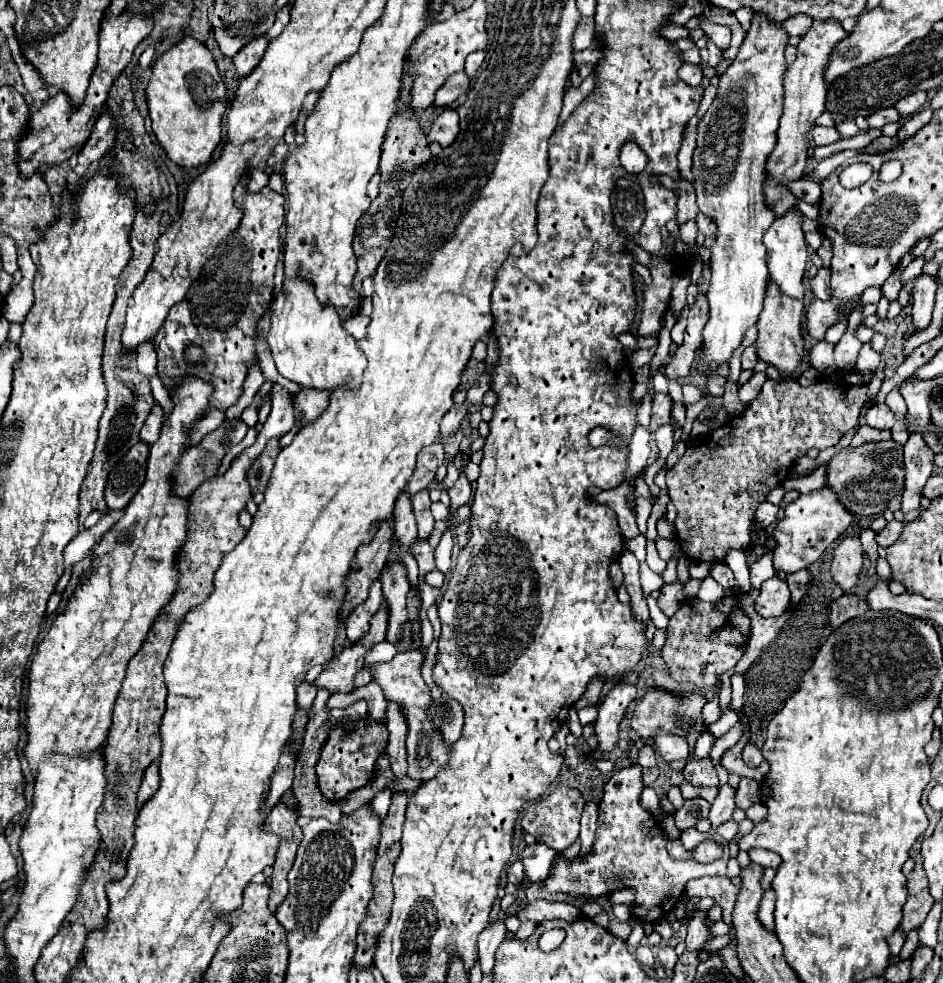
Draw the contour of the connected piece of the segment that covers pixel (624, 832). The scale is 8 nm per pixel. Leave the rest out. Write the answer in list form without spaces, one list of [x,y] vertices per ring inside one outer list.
[[[629,765],[613,773],[613,777],[605,783],[605,793],[599,803],[599,827],[597,837],[591,851],[573,861],[555,857],[555,867],[551,867],[551,875],[541,881],[541,889],[547,893],[569,893],[577,897],[599,899],[619,889],[633,889],[635,899],[631,903],[631,920],[653,923],[657,917],[665,917],[675,909],[675,905],[683,899],[685,883],[695,877],[705,875],[725,875],[729,861],[729,843],[713,833],[713,839],[725,847],[725,853],[719,861],[701,865],[695,861],[675,861],[669,857],[665,845],[665,833],[655,815],[645,811],[639,805],[639,795],[643,789],[641,767]]]

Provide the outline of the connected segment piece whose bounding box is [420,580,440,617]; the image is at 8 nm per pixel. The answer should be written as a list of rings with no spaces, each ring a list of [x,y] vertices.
[[[423,580],[420,581],[420,592],[422,597],[422,606],[420,610],[421,617],[426,617],[426,611],[431,606],[432,601],[436,601],[440,595],[440,589],[437,587],[428,586]]]

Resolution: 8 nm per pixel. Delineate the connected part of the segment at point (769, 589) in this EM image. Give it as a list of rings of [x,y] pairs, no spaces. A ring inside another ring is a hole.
[[[771,577],[761,585],[761,595],[755,601],[755,609],[761,617],[779,617],[789,607],[789,587],[783,579]]]

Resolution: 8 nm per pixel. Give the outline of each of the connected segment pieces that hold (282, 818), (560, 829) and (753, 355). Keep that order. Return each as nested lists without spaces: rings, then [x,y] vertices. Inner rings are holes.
[[[281,799],[271,809],[271,813],[267,815],[265,829],[281,835],[281,845],[279,845],[277,859],[275,859],[275,865],[273,865],[273,875],[269,879],[269,885],[271,885],[269,909],[275,911],[287,895],[287,889],[289,889],[287,873],[293,865],[295,853],[297,853],[297,847],[299,847],[299,841],[301,841],[301,827],[297,825],[297,811]]]
[[[561,785],[553,793],[549,793],[547,797],[537,799],[535,803],[531,803],[525,809],[525,815],[521,819],[521,827],[525,829],[525,833],[531,833],[539,843],[543,843],[543,845],[547,845],[555,851],[563,851],[579,837],[581,813],[583,813],[583,795],[581,795],[581,791]]]
[[[755,343],[753,345],[749,345],[745,351],[743,351],[743,369],[753,369],[755,367],[755,363],[757,363],[757,347],[755,347]]]

